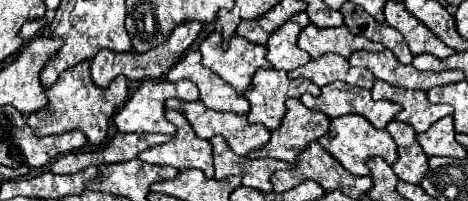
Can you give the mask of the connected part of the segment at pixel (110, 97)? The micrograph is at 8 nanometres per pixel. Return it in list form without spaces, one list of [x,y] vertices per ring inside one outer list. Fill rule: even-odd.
[[[81,63],[63,71],[63,75],[59,75],[57,83],[47,89],[47,99],[49,99],[49,105],[43,111],[37,111],[35,115],[27,117],[27,125],[35,131],[35,135],[39,137],[59,135],[59,133],[79,129],[87,135],[91,145],[101,145],[107,137],[109,121],[113,119],[117,107],[121,107],[127,99],[127,79],[119,77],[115,79],[115,83],[111,83],[111,87],[99,89],[91,81],[89,63]]]

